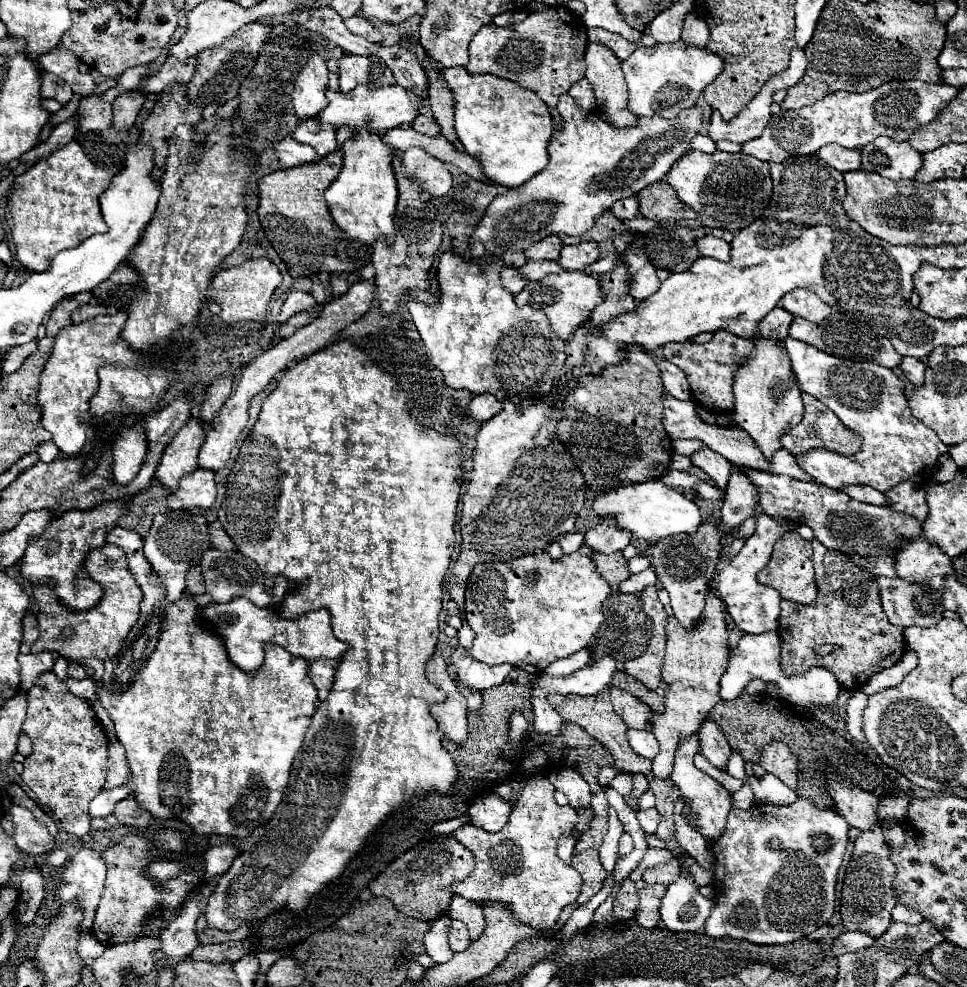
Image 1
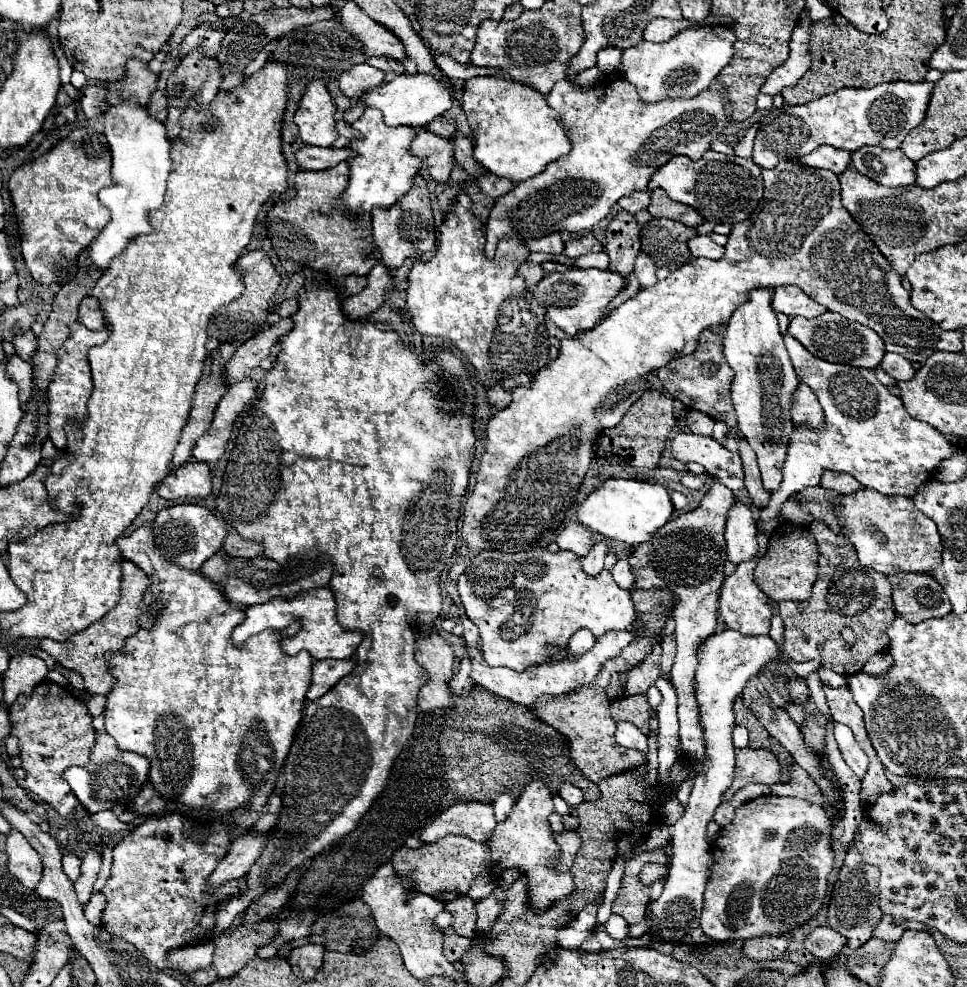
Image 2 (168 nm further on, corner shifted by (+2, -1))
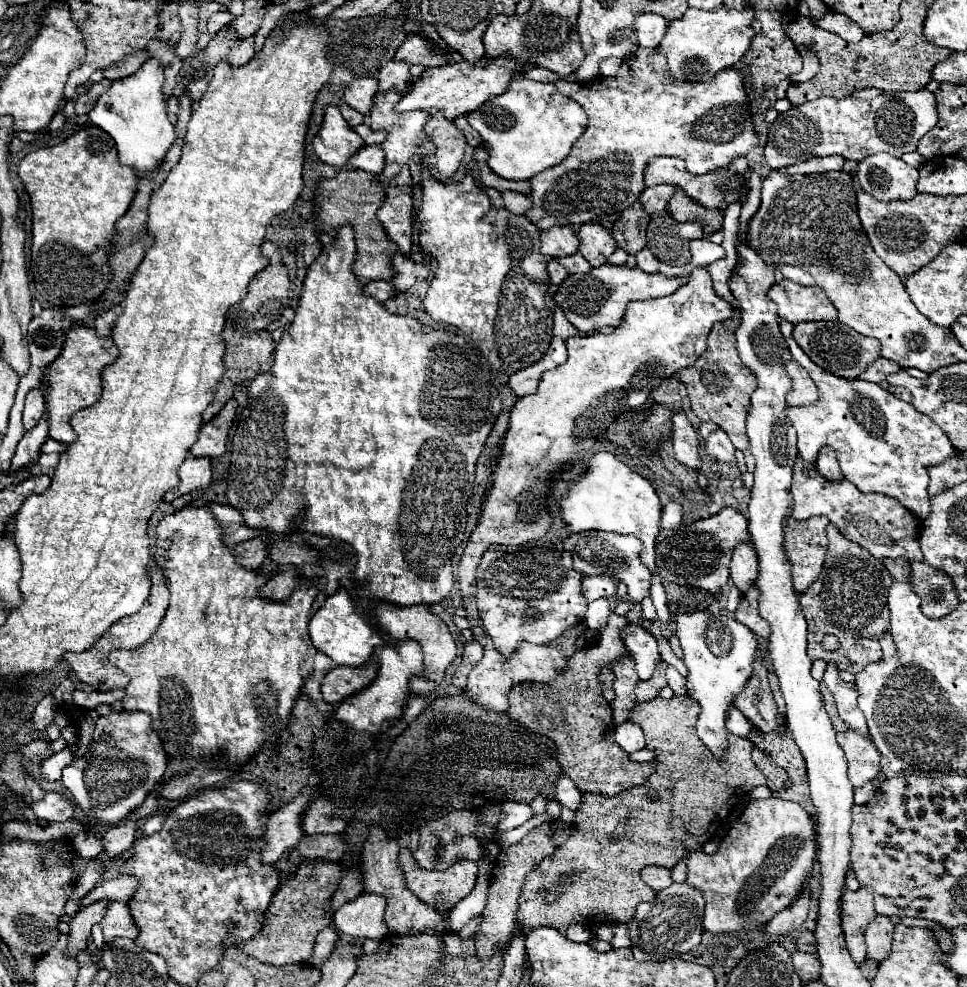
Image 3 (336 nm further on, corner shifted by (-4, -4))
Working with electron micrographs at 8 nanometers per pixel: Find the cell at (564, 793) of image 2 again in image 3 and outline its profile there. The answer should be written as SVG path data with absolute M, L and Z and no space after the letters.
M561 777L561 781L557 781L557 801L561 805L575 811L581 805L581 797L583 797L581 791L569 777Z

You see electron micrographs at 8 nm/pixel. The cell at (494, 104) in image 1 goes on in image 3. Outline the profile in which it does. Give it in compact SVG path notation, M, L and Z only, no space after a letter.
M523 77L513 79L505 93L497 95L495 99L485 101L479 109L467 113L467 121L483 139L483 145L489 153L487 165L499 177L505 177L509 181L527 181L539 171L561 163L569 155L573 143L579 139L583 129L587 127L587 115L579 103L561 95L553 83L537 83Z

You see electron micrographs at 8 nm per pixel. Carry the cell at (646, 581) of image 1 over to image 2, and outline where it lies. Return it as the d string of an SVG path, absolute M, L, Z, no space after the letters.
M531 548L517 554L483 550L471 560L471 564L459 576L457 584L465 612L481 632L481 650L487 664L505 666L517 672L545 662L545 646L567 646L569 638L579 628L589 628L595 636L601 636L607 630L629 630L635 622L635 606L631 602L631 592L621 590L607 570L603 570L595 578L587 576L581 570L581 560L577 558L577 554L569 550L559 550L555 554L547 548Z

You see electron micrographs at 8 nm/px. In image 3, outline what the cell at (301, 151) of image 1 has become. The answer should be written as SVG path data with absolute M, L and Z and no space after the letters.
M371 145L371 147L361 147L357 153L353 153L347 165L353 169L363 169L377 175L379 169L383 169L383 161L385 161L385 153L381 145Z

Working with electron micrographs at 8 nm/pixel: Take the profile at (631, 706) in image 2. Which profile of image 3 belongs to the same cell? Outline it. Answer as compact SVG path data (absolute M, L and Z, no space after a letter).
M655 697L647 703L637 703L631 711L631 721L645 731L647 747L657 751L657 771L641 787L631 787L615 797L599 797L585 793L577 809L577 819L571 829L571 837L561 845L553 857L541 861L527 877L517 911L517 929L531 933L537 927L553 927L565 933L569 925L581 923L587 929L595 929L601 923L631 923L635 907L640 902L653 901L656 891L641 881L639 873L647 865L659 865L673 869L685 855L685 835L695 833L701 839L711 839L723 819L735 808L736 802L757 787L767 785L767 777L755 767L751 759L753 745L749 739L729 735L729 751L725 761L715 761L709 749L699 741L695 733L695 721L699 717L699 705L691 697Z

